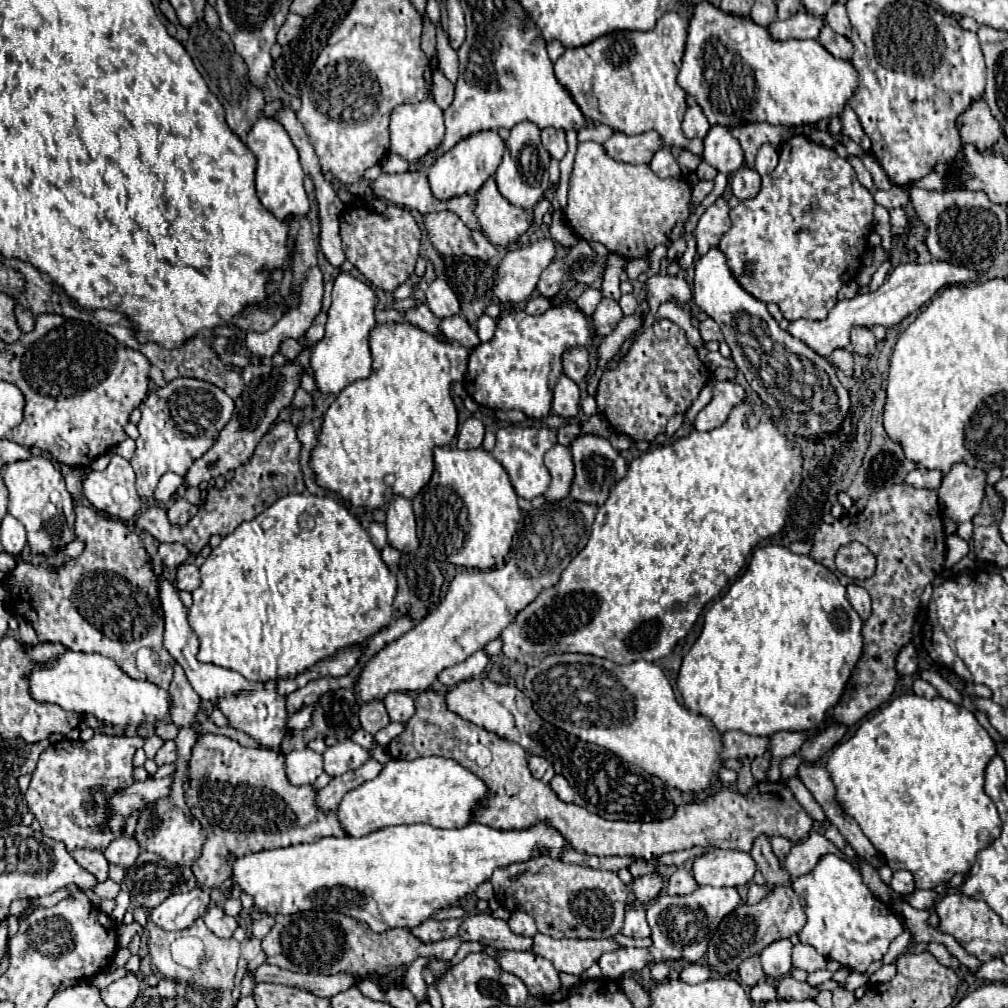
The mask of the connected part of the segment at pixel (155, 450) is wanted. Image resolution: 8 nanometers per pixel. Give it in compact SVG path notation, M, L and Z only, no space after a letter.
M175 379L165 387L149 393L141 405L141 421L137 423L139 437L131 465L137 475L137 491L141 497L153 497L153 491L163 473L173 471L187 475L191 463L201 457L217 439L223 425L233 415L233 399L223 389L199 379Z

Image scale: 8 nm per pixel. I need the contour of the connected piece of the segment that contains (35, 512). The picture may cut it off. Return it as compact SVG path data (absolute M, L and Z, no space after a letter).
M31 457L27 461L9 463L1 469L1 475L9 489L9 513L27 529L27 543L33 555L49 555L75 541L75 505L65 489L61 471L47 457Z

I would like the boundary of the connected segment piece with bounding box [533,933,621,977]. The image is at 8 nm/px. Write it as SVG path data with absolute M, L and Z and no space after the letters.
M537 933L533 953L549 959L557 971L581 977L605 951L617 951L621 947L613 937L581 941L581 939L553 939Z

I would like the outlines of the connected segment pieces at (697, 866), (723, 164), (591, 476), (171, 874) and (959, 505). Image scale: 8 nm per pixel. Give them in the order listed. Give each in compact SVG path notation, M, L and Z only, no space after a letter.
M709 849L705 855L693 861L691 871L699 885L741 887L753 879L757 863L745 851Z
M711 127L703 149L703 161L713 165L721 173L733 173L743 165L743 151L739 141L725 127Z
M579 435L577 439L571 441L571 455L573 455L573 465L575 465L575 477L573 477L573 485L571 485L571 497L577 501L585 501L585 503L595 503L595 505L603 505L605 499L609 497L611 487L621 481L627 473L627 463L625 459L619 455L619 451L615 451L611 447L611 443L603 437L597 435Z
M141 851L135 865L125 873L125 885L133 901L147 909L157 907L165 897L181 891L185 883L181 867L165 863L165 859L149 851Z
M957 463L943 475L937 491L945 517L953 519L957 525L971 521L977 515L985 493L985 473L981 469L971 469L965 463Z

